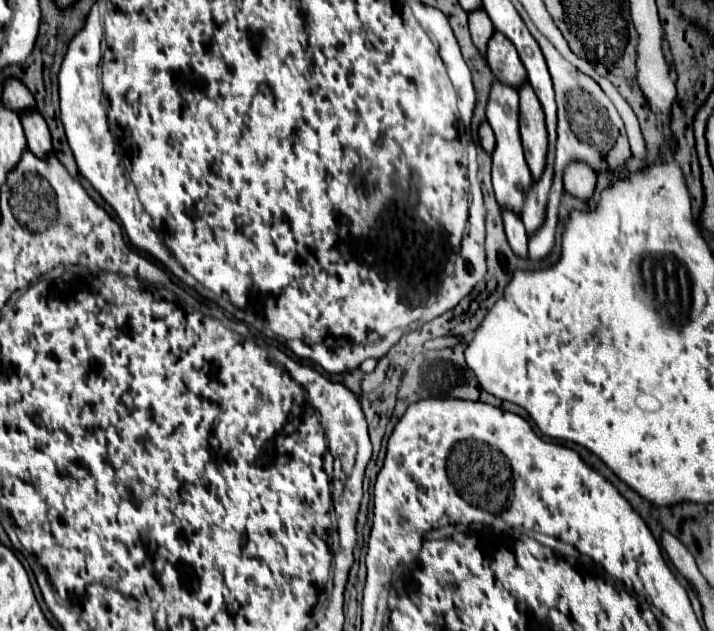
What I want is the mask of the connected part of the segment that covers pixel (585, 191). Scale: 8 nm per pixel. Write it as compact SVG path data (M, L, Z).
M571 161L565 167L565 173L563 173L565 191L583 199L583 201L587 201L593 195L595 181L597 181L595 171L583 161Z

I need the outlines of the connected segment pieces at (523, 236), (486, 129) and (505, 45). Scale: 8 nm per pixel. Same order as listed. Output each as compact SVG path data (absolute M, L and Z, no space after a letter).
M501 211L501 215L503 215L505 233L507 233L513 253L519 257L527 257L527 233L521 223L521 217L513 215L513 211Z
M483 121L481 127L479 127L479 143L481 143L481 147L483 147L487 153L493 153L495 135L493 135L493 129L489 127L487 121Z
M493 35L487 43L487 63L495 75L495 79L499 79L505 85L511 87L519 87L521 83L525 83L525 67L517 55L517 49L513 47L513 43L509 43L509 39L505 39L505 35Z

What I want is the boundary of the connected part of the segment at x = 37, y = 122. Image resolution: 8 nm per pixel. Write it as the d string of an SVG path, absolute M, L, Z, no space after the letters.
M31 109L31 111L19 113L19 115L21 115L23 129L25 129L29 151L33 155L37 155L37 157L45 157L47 153L51 153L53 151L53 147L51 147L51 135L49 135L45 119L41 119L41 113L35 111L35 109Z

